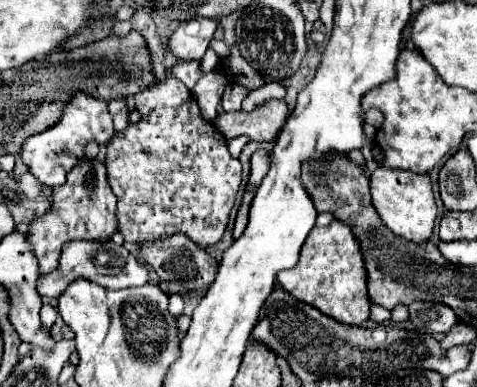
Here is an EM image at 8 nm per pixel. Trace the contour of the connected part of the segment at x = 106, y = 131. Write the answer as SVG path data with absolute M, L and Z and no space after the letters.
M74 93L72 101L64 109L64 117L58 121L58 125L46 129L40 135L28 137L24 141L24 147L20 151L22 161L30 169L30 173L42 181L48 187L58 187L64 185L66 173L74 167L74 163L84 155L84 145L90 139L96 139L98 143L108 143L108 139L114 135L114 125L112 117L108 113L108 103L96 101L84 93Z

